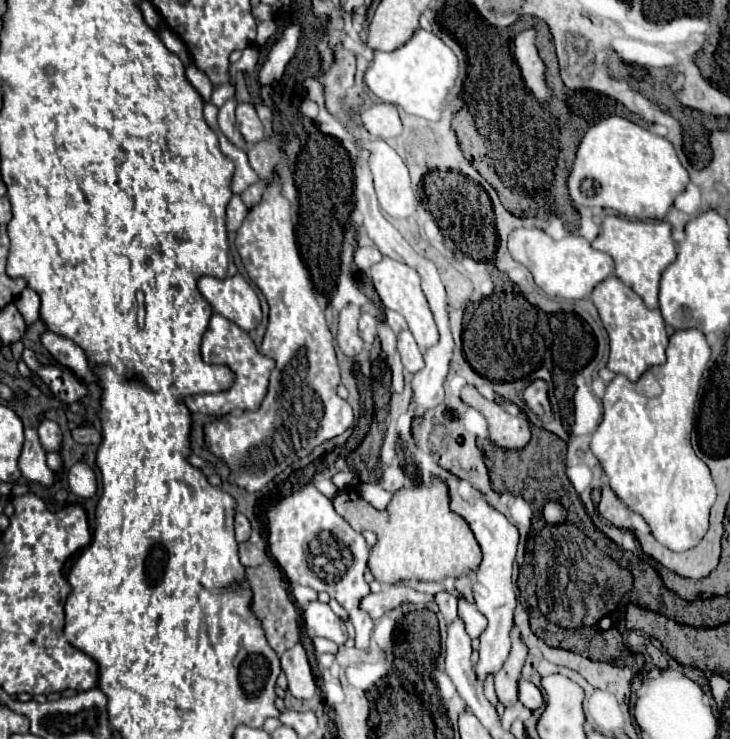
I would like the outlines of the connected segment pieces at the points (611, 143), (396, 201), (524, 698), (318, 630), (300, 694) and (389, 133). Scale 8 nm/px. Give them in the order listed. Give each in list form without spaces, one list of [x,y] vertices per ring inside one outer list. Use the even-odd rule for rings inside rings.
[[[609,116],[605,120],[599,120],[585,132],[569,172],[569,194],[577,206],[581,204],[589,208],[593,206],[611,208],[623,216],[641,218],[641,220],[647,220],[647,218],[661,220],[673,206],[675,196],[681,194],[687,184],[689,184],[689,174],[681,166],[671,142],[667,142],[657,134],[647,132],[645,128],[621,116]]]
[[[383,140],[367,144],[369,166],[381,208],[391,218],[407,218],[415,212],[417,200],[409,186],[409,172],[401,156]]]
[[[521,678],[519,680],[519,700],[521,700],[523,706],[535,710],[537,706],[541,706],[543,696],[541,696],[541,692],[539,692],[539,688],[535,684],[531,684],[529,680]]]
[[[319,600],[309,602],[303,610],[303,620],[311,634],[329,638],[337,644],[345,644],[349,636],[345,622],[325,602],[319,602]]]
[[[295,644],[281,656],[281,668],[287,674],[289,692],[299,700],[309,700],[317,694],[317,686],[301,644]]]
[[[373,104],[371,108],[361,112],[361,122],[369,134],[377,138],[393,138],[399,134],[399,114],[393,104]]]

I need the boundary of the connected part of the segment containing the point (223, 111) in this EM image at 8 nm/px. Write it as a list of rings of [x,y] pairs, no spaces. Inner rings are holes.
[[[231,98],[231,100],[227,100],[227,102],[219,108],[219,130],[221,130],[221,132],[227,136],[227,140],[233,142],[237,148],[247,150],[247,142],[245,142],[245,138],[241,136],[241,132],[237,130],[235,106],[237,106],[237,100]]]

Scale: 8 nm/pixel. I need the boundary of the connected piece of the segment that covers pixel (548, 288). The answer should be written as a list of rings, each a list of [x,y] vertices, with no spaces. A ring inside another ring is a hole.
[[[515,228],[509,232],[507,250],[511,258],[523,264],[535,278],[535,284],[549,296],[579,300],[587,298],[597,282],[613,272],[613,260],[609,254],[591,248],[591,244],[575,234],[567,234],[563,240],[553,240],[541,228]]]

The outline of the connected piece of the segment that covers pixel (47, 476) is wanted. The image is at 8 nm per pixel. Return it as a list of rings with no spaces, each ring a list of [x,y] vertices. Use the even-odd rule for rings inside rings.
[[[33,426],[25,428],[25,444],[23,444],[23,452],[19,458],[19,468],[27,480],[33,480],[33,482],[39,482],[45,486],[53,484],[55,474],[53,474],[53,470],[47,468],[45,450],[43,450],[43,446],[37,438],[37,430]]]

